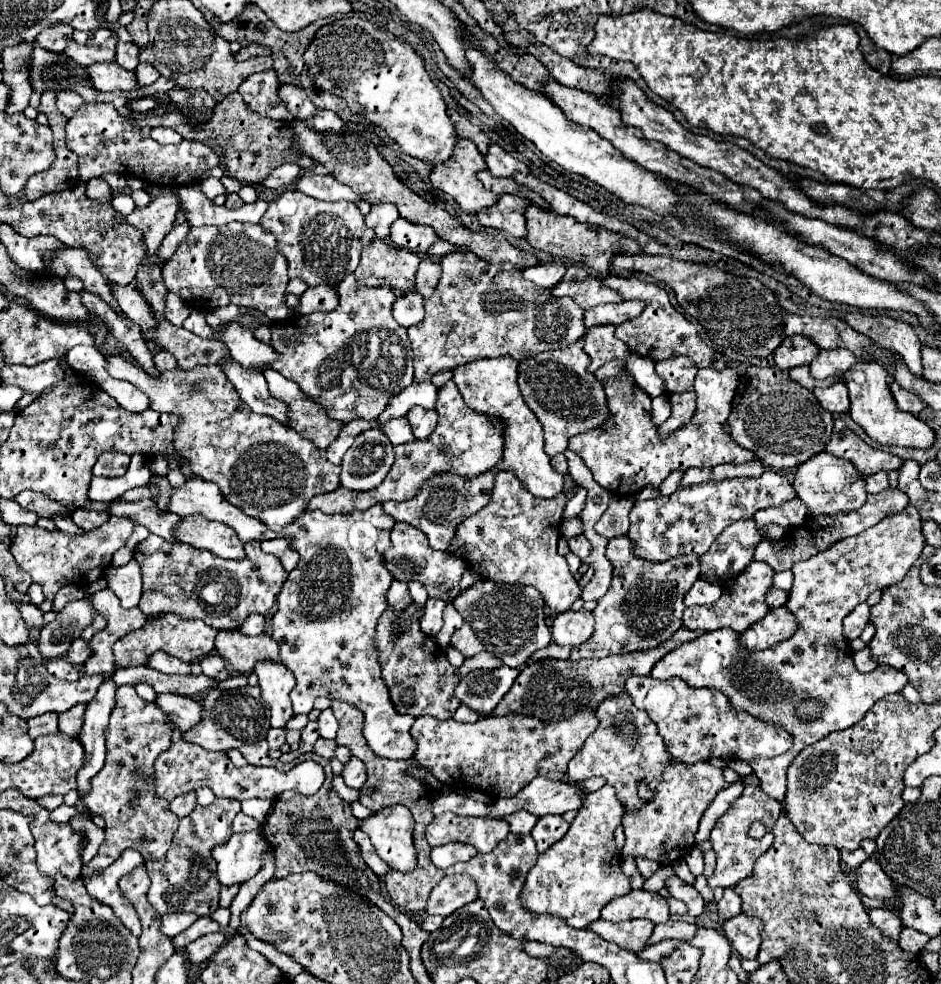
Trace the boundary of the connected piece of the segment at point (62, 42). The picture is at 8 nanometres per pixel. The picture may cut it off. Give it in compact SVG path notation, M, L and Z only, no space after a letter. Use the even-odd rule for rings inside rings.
M55 25L37 35L37 45L51 51L63 51L65 45L73 40L73 32L74 29L69 25Z

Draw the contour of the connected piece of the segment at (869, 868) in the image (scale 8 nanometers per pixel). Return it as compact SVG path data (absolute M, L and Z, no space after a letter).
M867 859L857 867L857 891L881 901L897 897L893 881L885 875L885 871L877 865L875 859Z

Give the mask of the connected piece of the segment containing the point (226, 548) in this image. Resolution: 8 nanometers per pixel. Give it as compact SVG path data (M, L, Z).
M185 517L177 525L175 537L179 543L187 543L197 549L207 549L223 559L245 557L245 549L237 533L233 533L233 529L229 529L227 525L207 521L205 517Z

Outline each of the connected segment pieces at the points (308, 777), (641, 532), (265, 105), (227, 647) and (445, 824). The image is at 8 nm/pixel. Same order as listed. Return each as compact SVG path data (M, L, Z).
M173 725L171 747L165 753L161 753L161 757L157 757L157 761L153 765L153 775L143 775L141 778L153 779L157 797L163 797L167 801L175 799L177 795L195 791L199 787L209 787L217 797L229 797L229 799L243 801L243 799L251 799L251 797L275 799L283 791L297 791L301 795L313 795L323 785L325 773L323 773L323 767L315 761L301 761L287 773L281 773L275 767L253 767L253 765L245 765L245 767L237 769L229 761L227 753L205 751L199 745L185 741L183 733L177 731L177 727Z
M767 469L761 477L739 477L733 481L709 481L691 487L677 489L669 497L657 497L649 501L637 501L629 513L631 527L629 537L635 541L635 555L649 561L665 561L677 555L687 553L705 553L709 551L715 537L733 521L751 519L755 511L783 505L785 501L795 499L797 493L789 479Z
M267 69L249 75L239 87L239 93L253 111L259 111L259 115L265 115L269 119L293 121L291 113L279 99L279 87L281 83L277 79L277 73L273 69Z
M219 631L215 637L215 649L227 661L227 665L239 673L251 673L253 665L261 659L279 661L277 641L271 635L261 633L249 637L241 631Z
M443 813L435 817L427 827L427 841L431 847L445 845L449 841L461 841L473 845L477 853L489 853L497 843L509 835L509 823L505 819L483 817L457 817Z

